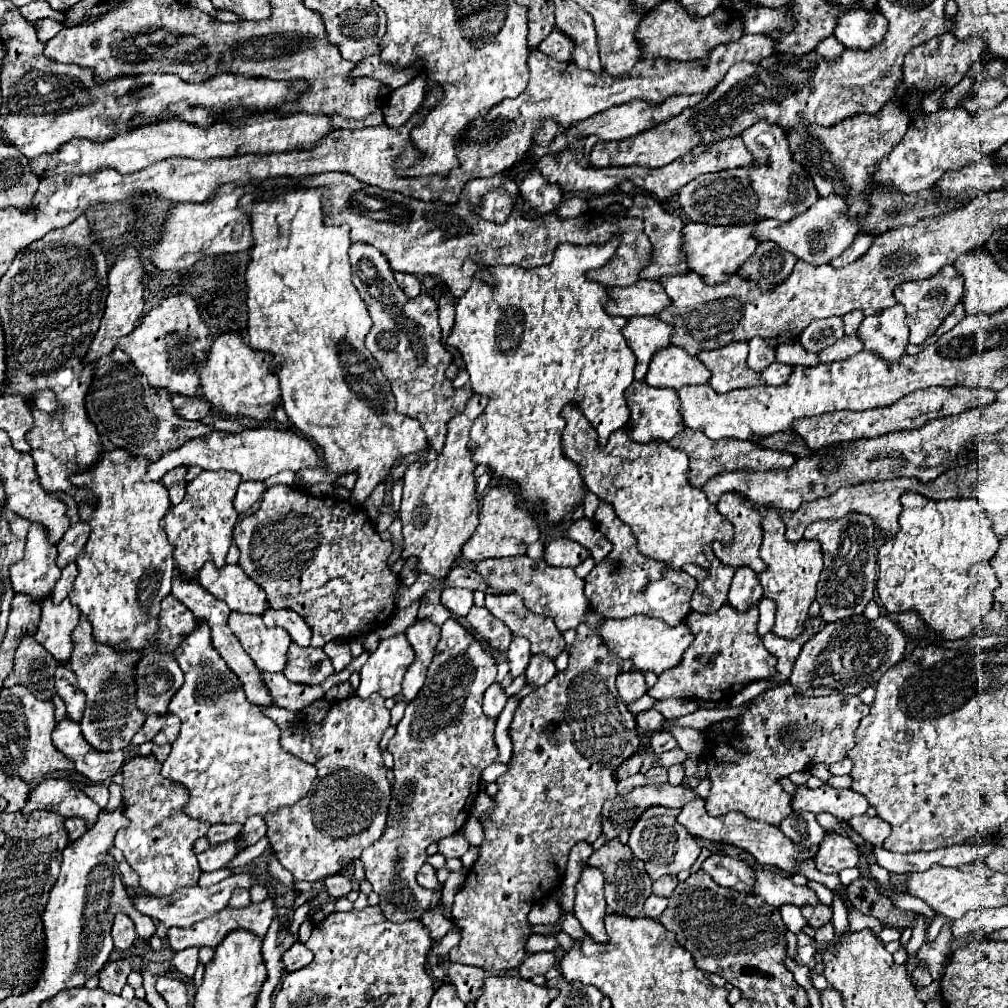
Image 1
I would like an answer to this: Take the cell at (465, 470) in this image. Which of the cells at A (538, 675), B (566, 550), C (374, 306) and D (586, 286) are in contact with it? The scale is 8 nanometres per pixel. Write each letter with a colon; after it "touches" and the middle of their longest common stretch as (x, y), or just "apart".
A: apart
B: apart
C: touches (451, 418)
D: touches (472, 424)

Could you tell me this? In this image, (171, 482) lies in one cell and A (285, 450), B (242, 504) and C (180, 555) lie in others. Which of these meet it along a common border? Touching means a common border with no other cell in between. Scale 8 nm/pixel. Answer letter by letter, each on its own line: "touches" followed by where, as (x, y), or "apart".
A: touches (174, 468)
B: apart
C: touches (182, 496)

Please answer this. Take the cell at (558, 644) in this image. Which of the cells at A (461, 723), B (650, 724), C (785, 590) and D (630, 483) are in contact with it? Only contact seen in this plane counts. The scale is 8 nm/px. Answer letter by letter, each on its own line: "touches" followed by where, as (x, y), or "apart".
A: apart
B: apart
C: apart
D: apart

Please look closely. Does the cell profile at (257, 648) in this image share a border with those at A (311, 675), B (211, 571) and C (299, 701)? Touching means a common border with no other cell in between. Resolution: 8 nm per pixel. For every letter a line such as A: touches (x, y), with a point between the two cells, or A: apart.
A: touches (285, 657)
B: touches (246, 612)
C: touches (269, 671)

